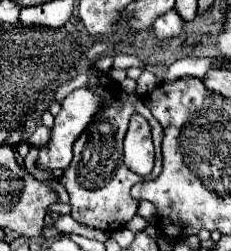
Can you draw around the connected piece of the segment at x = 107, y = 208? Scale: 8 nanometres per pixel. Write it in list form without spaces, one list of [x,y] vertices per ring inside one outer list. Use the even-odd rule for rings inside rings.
[[[96,69],[90,71],[90,81],[88,87],[102,93],[106,97],[106,107],[96,115],[94,123],[86,127],[84,135],[78,137],[74,143],[74,159],[68,169],[64,169],[64,175],[58,179],[68,195],[70,195],[70,217],[82,225],[100,229],[104,233],[112,233],[120,227],[124,227],[138,211],[138,201],[130,197],[132,185],[140,183],[142,177],[130,171],[124,163],[124,153],[122,153],[122,139],[128,129],[128,121],[134,113],[140,113],[142,117],[148,119],[152,127],[152,139],[154,139],[154,149],[156,149],[156,165],[148,179],[154,179],[160,169],[162,169],[162,155],[160,155],[160,143],[162,143],[162,125],[150,115],[150,109],[144,107],[143,98],[136,93],[128,94],[116,86],[116,82],[108,79],[106,75],[98,73]]]

